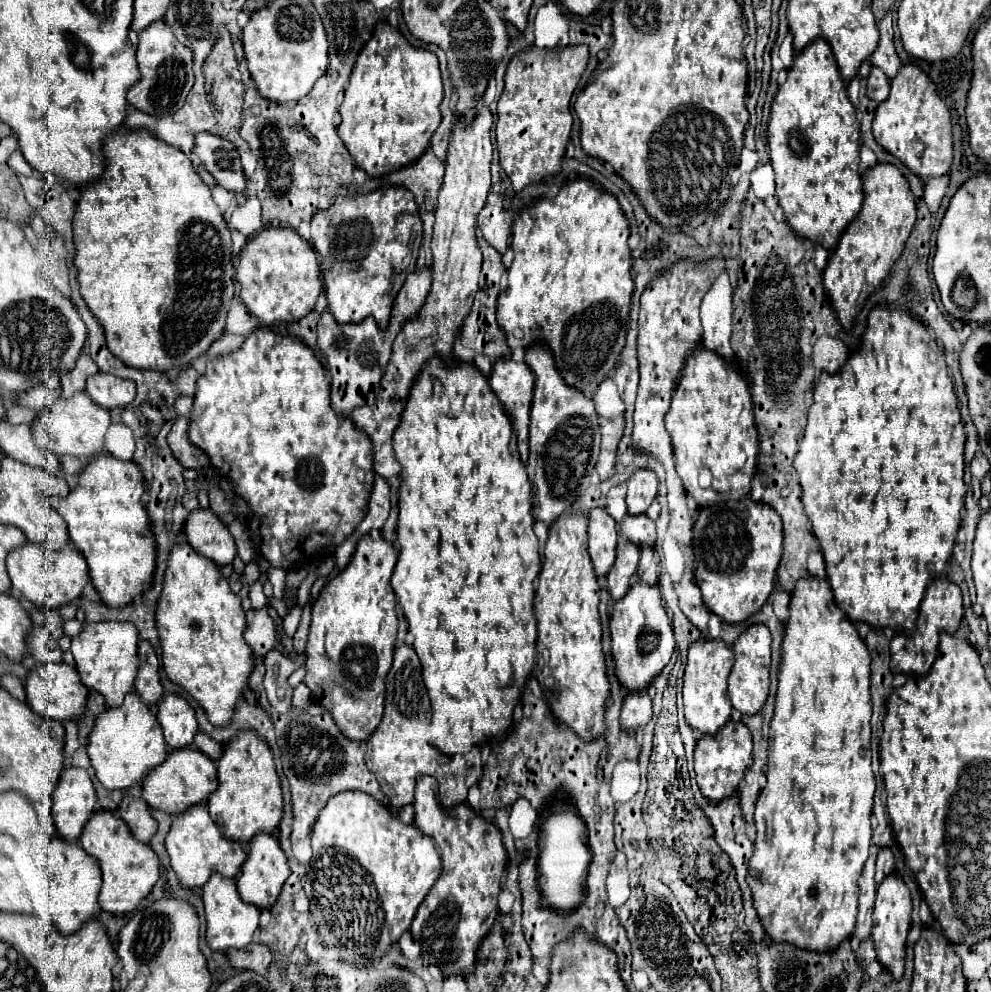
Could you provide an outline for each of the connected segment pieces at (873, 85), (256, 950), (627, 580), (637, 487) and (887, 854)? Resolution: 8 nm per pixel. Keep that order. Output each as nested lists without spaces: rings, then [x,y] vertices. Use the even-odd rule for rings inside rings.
[[[872,67],[870,75],[866,79],[866,93],[868,93],[868,97],[872,101],[876,101],[876,103],[884,101],[888,97],[888,83],[890,83],[890,79],[884,75],[884,71]]]
[[[250,943],[244,949],[228,949],[226,955],[234,969],[252,969],[260,975],[266,975],[266,969],[272,961],[270,949],[262,943]]]
[[[620,539],[620,547],[616,549],[616,553],[618,553],[616,563],[612,571],[606,575],[606,579],[608,579],[608,591],[612,599],[620,601],[632,585],[632,579],[638,567],[638,559],[640,559],[640,549],[632,547],[628,539]]]
[[[636,471],[626,481],[626,507],[630,515],[642,515],[654,501],[658,491],[658,479],[652,471]]]
[[[880,847],[876,853],[876,883],[882,883],[888,871],[894,871],[894,855],[890,847]]]

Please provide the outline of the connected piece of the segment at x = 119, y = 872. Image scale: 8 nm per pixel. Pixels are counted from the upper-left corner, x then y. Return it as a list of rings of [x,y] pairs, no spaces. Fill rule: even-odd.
[[[98,809],[88,819],[78,843],[90,855],[100,861],[102,869],[102,887],[98,895],[98,903],[102,911],[108,913],[130,913],[138,907],[138,903],[152,891],[154,883],[160,877],[160,863],[156,853],[148,843],[136,841],[128,831],[124,819],[120,819],[114,811]]]

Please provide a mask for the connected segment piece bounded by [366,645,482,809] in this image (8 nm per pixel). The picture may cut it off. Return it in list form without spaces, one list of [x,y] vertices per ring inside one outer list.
[[[408,645],[396,647],[394,663],[386,677],[384,717],[366,741],[366,767],[374,773],[382,791],[396,809],[414,801],[414,781],[422,773],[438,779],[440,801],[444,803],[444,807],[452,807],[466,801],[468,789],[478,783],[482,775],[480,745],[474,745],[472,751],[466,751],[464,755],[444,755],[438,747],[432,745],[429,699],[416,651]]]

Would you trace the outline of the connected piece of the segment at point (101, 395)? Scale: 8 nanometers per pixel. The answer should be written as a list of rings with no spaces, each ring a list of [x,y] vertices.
[[[96,373],[86,379],[86,395],[104,409],[126,407],[136,395],[136,385],[130,379],[116,377],[112,373]]]

